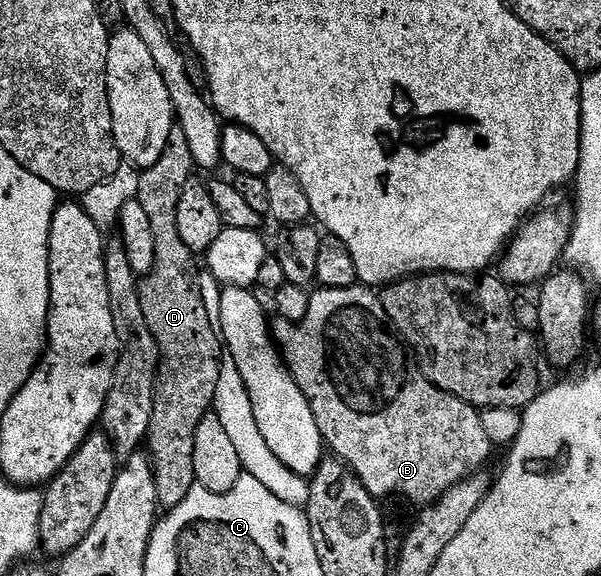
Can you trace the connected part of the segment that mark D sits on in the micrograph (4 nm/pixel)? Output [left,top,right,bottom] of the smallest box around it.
[137,125,221,509]

